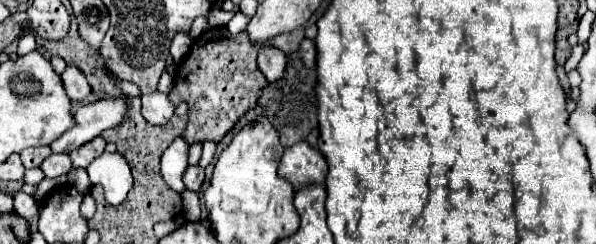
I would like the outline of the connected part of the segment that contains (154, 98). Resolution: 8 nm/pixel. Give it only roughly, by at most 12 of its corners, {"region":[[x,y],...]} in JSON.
{"region":[[159,91],[141,95],[141,113],[151,125],[165,125],[175,107]]}

